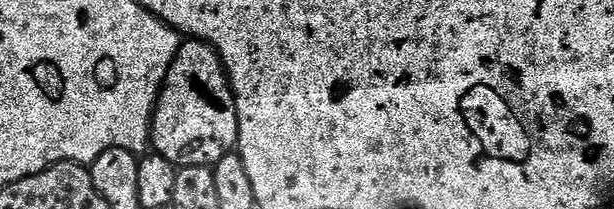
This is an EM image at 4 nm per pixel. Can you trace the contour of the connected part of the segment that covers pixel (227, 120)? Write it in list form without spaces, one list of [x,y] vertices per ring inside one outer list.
[[[186,39],[179,46],[173,65],[167,70],[165,84],[153,107],[153,125],[149,127],[151,148],[156,155],[167,158],[177,169],[203,166],[212,168],[237,147],[239,118],[219,54],[202,40]]]

